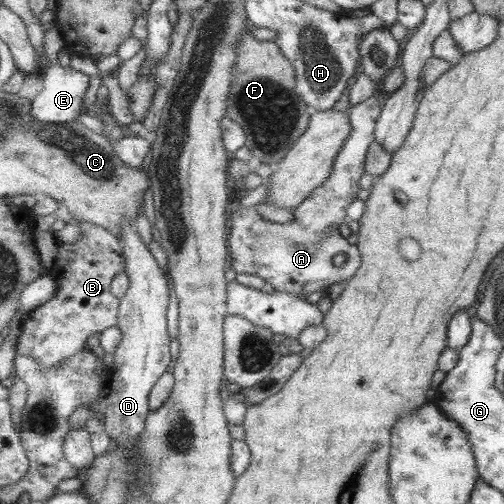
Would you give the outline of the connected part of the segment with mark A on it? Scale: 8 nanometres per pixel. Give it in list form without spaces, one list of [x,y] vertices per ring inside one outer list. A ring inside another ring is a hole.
[[[376,95],[363,100],[360,104],[351,106],[347,116],[352,125],[352,130],[348,138],[344,141],[340,152],[336,155],[332,172],[329,179],[318,188],[315,188],[310,196],[307,196],[294,209],[294,219],[286,224],[272,223],[262,217],[253,207],[242,207],[230,211],[230,260],[232,268],[240,274],[253,274],[263,278],[277,291],[289,292],[290,294],[310,294],[325,290],[331,284],[340,284],[347,281],[360,268],[361,256],[359,248],[350,244],[348,239],[340,235],[340,225],[348,221],[346,208],[357,199],[360,178],[365,174],[364,163],[367,152],[372,141],[375,140],[375,124],[378,116],[381,114],[380,100]],[[337,255],[344,256],[345,263],[342,266],[336,266],[333,263]]]

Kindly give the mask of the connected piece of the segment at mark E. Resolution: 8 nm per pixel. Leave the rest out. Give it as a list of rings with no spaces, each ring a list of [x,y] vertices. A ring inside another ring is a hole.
[[[60,63],[50,65],[44,72],[45,89],[33,100],[34,117],[42,122],[78,121],[78,116],[85,113],[86,90],[90,88],[90,76],[71,67],[61,66]]]

